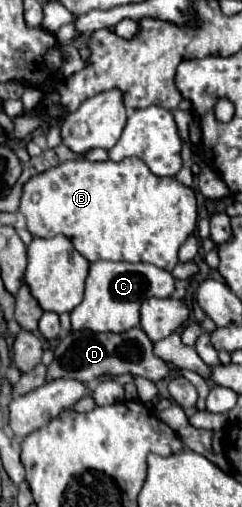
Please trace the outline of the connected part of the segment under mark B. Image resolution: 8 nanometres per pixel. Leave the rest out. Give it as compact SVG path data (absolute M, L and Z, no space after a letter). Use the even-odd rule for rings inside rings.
M132 156L120 162L88 162L68 160L34 178L24 186L20 212L26 216L28 230L38 238L52 238L64 234L72 246L88 260L112 260L112 262L150 262L158 268L172 272L178 264L178 248L188 236L196 232L196 196L192 188L180 184L174 178L162 178L148 170L148 166Z

